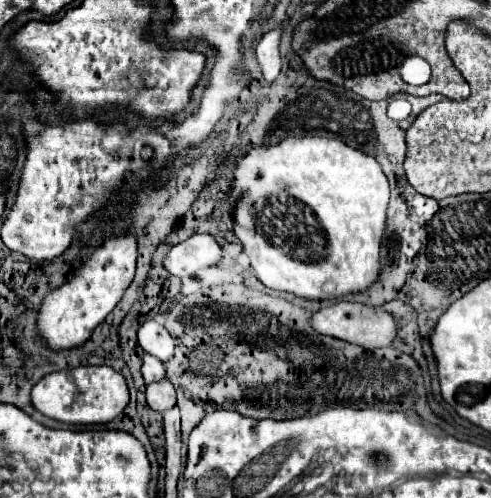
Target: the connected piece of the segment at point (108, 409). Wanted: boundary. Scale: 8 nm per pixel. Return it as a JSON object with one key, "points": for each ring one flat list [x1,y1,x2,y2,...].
{"points":[[76,367,50,373,32,387,32,405,42,415,68,425,106,425,128,405,124,377,110,367]]}

